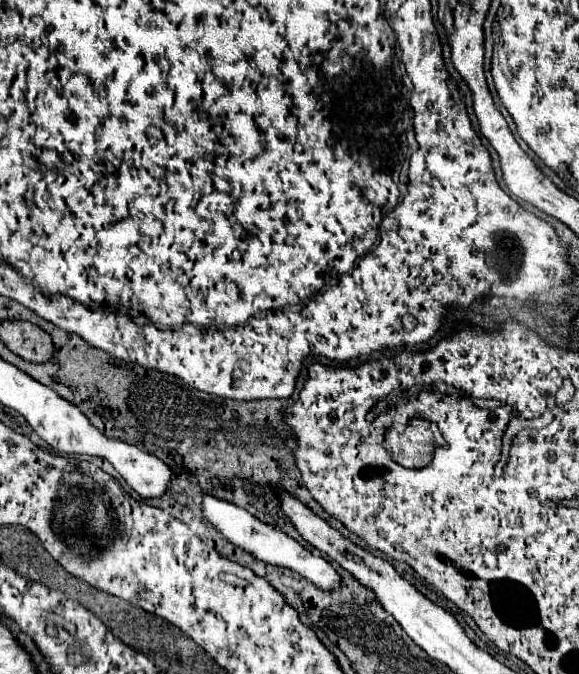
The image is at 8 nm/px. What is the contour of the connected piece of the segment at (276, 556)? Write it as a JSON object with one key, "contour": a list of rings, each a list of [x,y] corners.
{"contour":[[[204,494],[202,496],[202,518],[212,528],[216,528],[232,546],[248,552],[250,556],[254,556],[260,562],[274,564],[274,566],[280,566],[280,568],[290,568],[292,572],[300,574],[308,582],[316,584],[326,594],[330,594],[334,588],[338,588],[342,584],[342,578],[338,576],[338,572],[332,568],[332,564],[328,560],[324,560],[322,556],[314,554],[314,552],[310,552],[298,540],[290,538],[288,534],[284,534],[282,530],[278,530],[278,528],[274,528],[274,526],[270,526],[266,522],[260,522],[256,516],[248,514],[248,510],[244,510],[244,508],[240,508],[240,506],[228,502],[228,500]]]}

